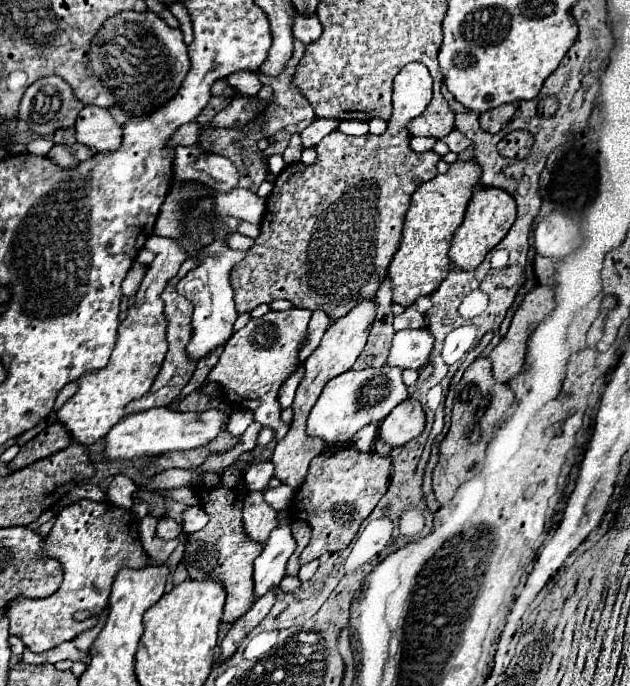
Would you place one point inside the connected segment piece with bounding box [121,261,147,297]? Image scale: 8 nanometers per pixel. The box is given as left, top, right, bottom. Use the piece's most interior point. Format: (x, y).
(130, 286)

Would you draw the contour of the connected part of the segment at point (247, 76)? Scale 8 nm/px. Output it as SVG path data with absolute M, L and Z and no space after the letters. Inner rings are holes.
M250 71L232 73L226 81L228 81L230 87L234 87L240 95L244 95L244 97L248 97L248 99L256 97L258 91L260 91L260 87L262 87L258 75L256 75L256 73L250 73Z

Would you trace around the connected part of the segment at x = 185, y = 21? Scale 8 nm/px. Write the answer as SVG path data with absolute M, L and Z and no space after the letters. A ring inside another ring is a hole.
M172 3L170 11L180 23L180 29L184 33L184 43L192 43L192 23L190 23L190 17L188 17L188 11L184 9L184 5L182 3Z

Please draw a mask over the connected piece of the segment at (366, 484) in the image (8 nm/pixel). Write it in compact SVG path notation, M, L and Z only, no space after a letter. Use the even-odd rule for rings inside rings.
M344 447L336 449L334 455L314 457L306 481L296 491L288 509L290 517L304 519L312 529L312 539L300 555L302 565L322 557L324 553L336 553L350 545L362 521L372 513L380 497L386 493L390 465L392 459L378 455L374 449L362 453L354 447Z

